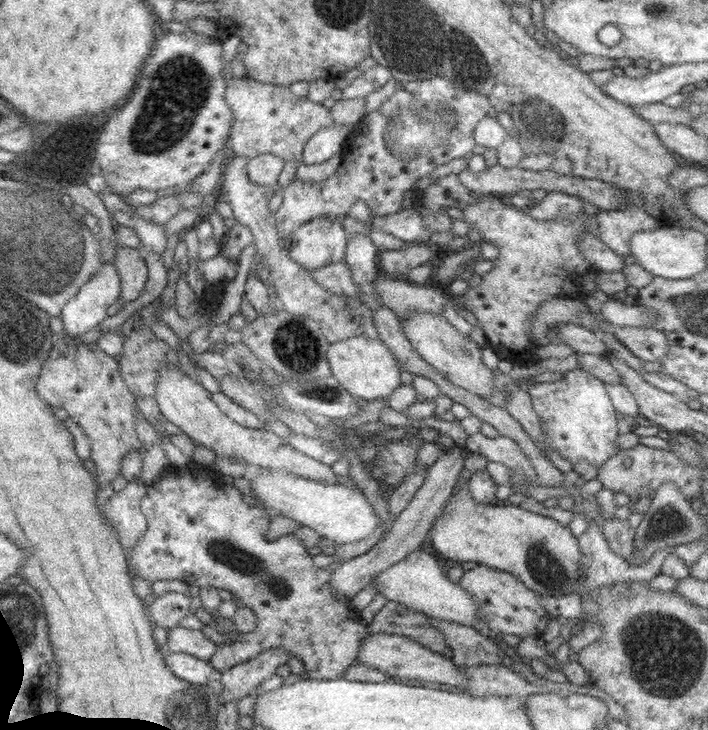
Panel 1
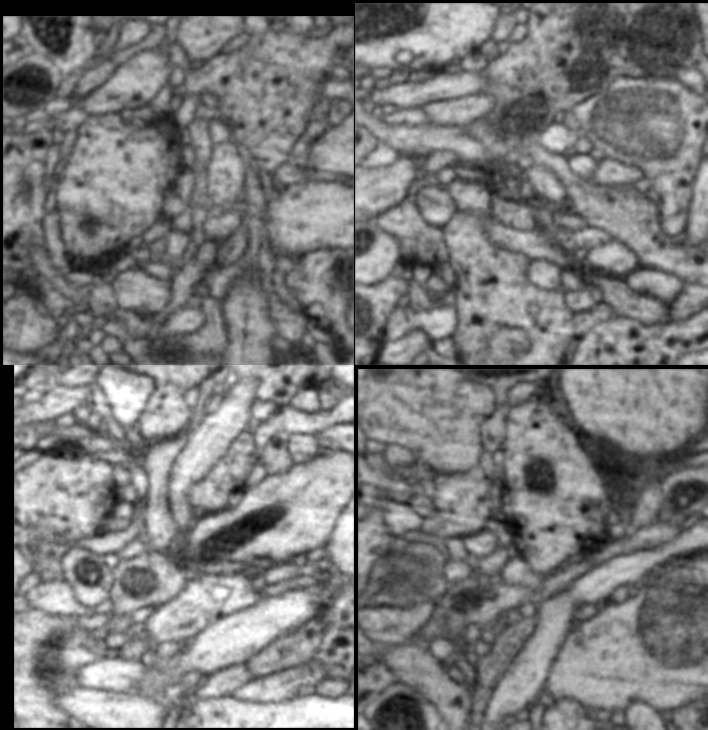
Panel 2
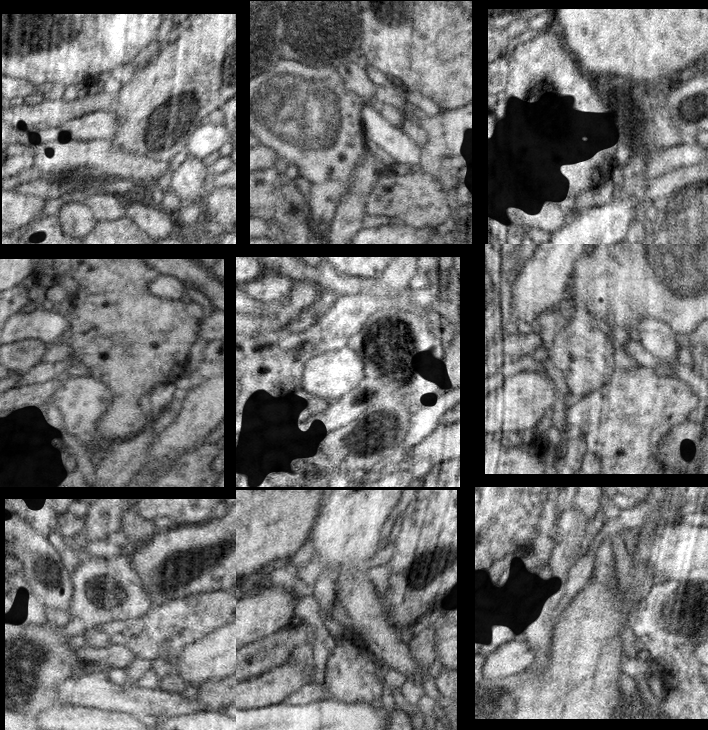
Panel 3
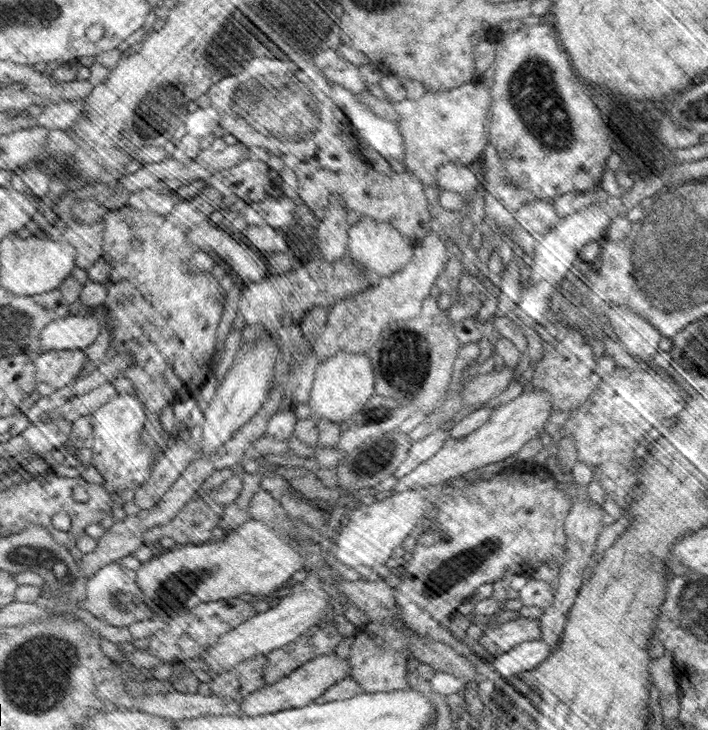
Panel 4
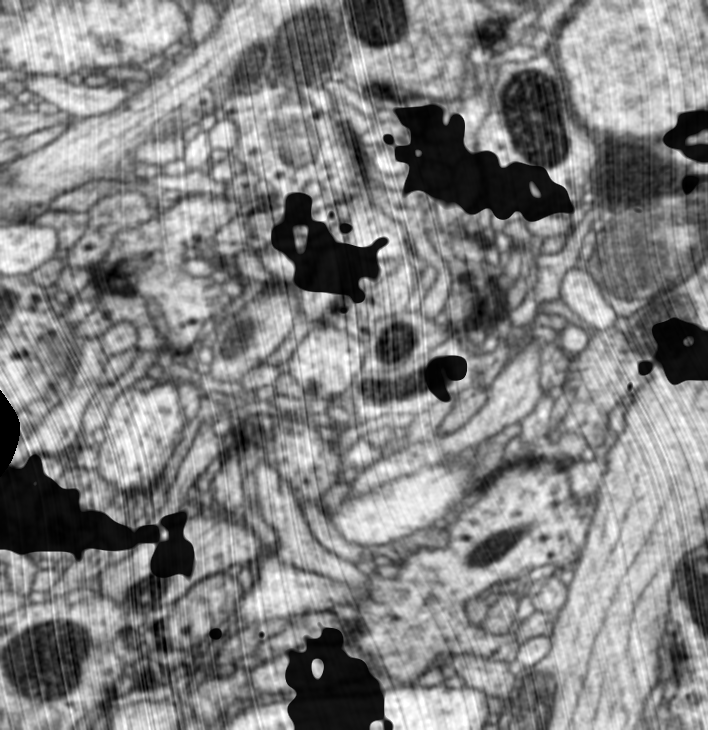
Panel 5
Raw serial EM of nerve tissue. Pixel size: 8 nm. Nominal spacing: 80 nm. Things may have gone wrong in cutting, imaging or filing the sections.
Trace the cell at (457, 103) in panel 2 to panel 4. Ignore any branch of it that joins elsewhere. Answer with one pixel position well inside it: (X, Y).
(55, 116)

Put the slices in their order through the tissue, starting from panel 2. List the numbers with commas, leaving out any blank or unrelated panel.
2, 3, 4, 1, 5

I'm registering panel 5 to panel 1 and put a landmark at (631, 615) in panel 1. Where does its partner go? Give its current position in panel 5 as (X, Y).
(78, 625)

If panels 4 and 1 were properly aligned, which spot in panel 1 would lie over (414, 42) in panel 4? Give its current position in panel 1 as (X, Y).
(304, 44)

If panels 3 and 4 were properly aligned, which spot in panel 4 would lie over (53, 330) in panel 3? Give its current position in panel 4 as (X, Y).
(89, 338)

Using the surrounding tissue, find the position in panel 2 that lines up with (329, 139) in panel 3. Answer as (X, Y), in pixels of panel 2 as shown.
(673, 152)

